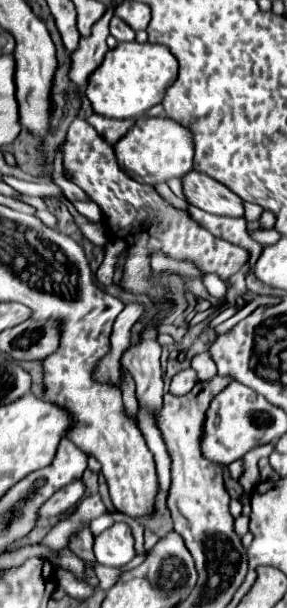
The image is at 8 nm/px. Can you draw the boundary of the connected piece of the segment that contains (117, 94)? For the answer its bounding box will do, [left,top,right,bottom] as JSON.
[86,43,178,119]

